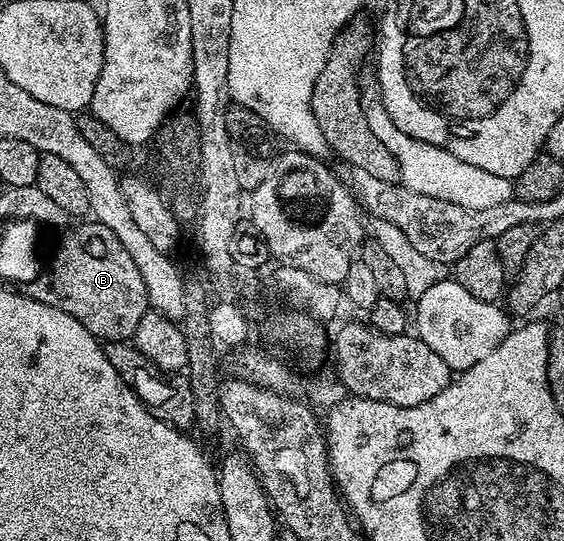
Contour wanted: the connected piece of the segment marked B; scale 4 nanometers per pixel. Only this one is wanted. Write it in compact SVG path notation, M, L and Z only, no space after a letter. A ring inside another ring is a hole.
M96 220L77 224L61 240L49 272L40 271L23 292L29 298L59 308L83 323L102 343L128 343L149 309L146 282L121 241Z

